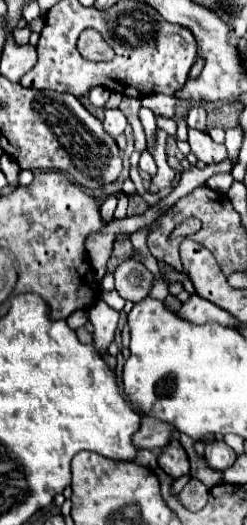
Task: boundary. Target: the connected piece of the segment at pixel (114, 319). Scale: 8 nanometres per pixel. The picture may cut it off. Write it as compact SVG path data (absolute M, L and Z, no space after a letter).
M97 300L95 306L89 308L89 320L95 326L93 332L93 346L97 352L107 350L109 344L113 342L117 322L119 322L119 312L109 308L103 300Z

